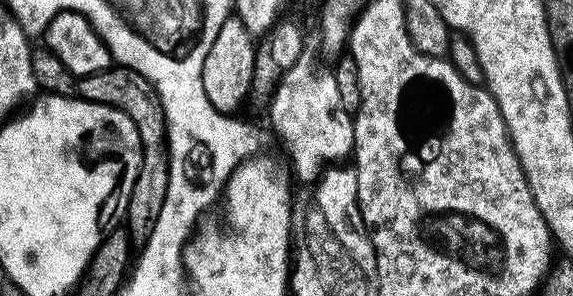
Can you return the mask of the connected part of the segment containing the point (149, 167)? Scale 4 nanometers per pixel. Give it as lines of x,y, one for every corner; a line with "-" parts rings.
112,64
108,70
93,72
78,79
77,94
84,102
96,102
125,112
137,128
143,145
143,163
137,172
133,192
129,196
129,208
125,219
125,229
131,235
132,243
144,244
157,224
161,208
165,207
166,193
169,191
171,158
167,140
167,117
158,92
141,76
141,72
127,66

